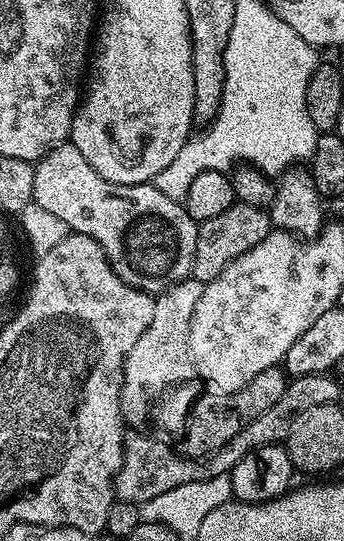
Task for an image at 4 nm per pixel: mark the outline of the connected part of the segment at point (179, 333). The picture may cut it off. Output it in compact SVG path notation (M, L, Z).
M193 278L182 279L168 291L155 296L153 322L133 345L130 355L125 357L123 366L123 418L136 428L146 428L147 418L151 415L151 406L162 391L171 389L171 379L177 377L180 385L187 379L196 378L195 366L189 353L189 325L193 321L193 311L205 284Z

